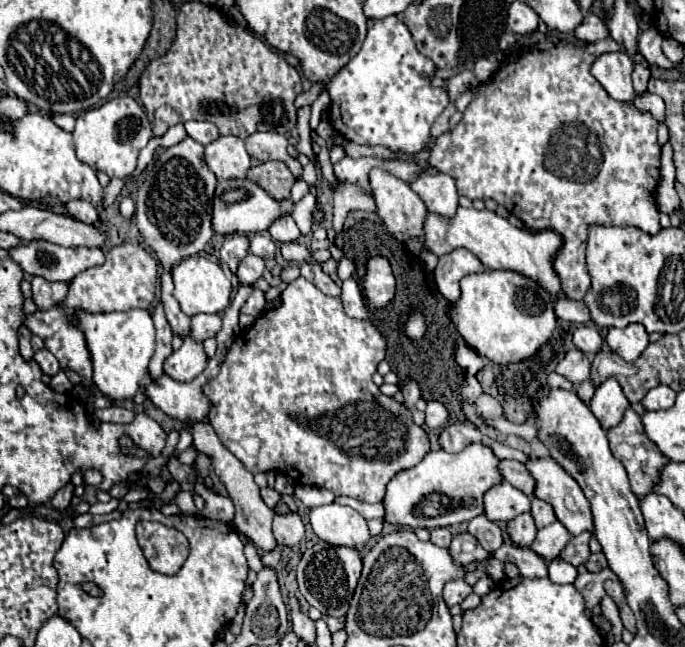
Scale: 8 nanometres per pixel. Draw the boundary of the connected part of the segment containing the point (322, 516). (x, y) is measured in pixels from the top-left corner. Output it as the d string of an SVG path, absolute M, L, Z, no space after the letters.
M336 502L312 508L310 526L318 538L332 546L362 548L370 540L366 520L356 510Z

